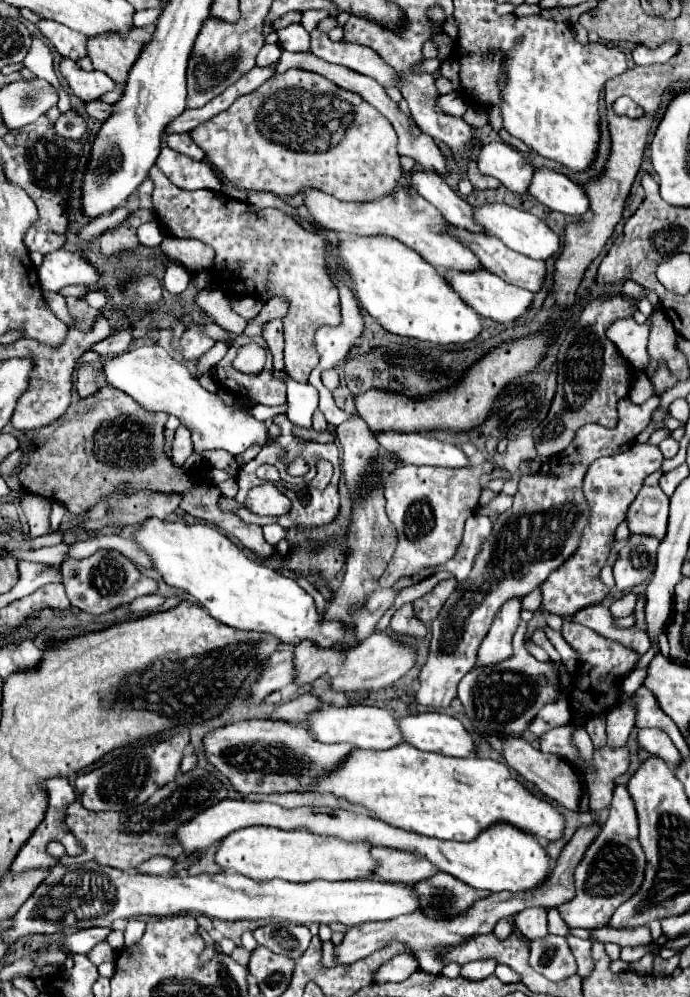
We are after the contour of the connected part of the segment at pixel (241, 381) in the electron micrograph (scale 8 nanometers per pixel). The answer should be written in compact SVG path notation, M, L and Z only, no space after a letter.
M239 336L231 342L229 346L229 352L227 356L215 364L215 376L217 378L223 378L221 384L223 388L227 388L229 392L233 392L235 396L239 398L247 398L255 404L263 404L263 406L277 406L277 404L283 404L287 400L285 396L285 384L275 378L275 370L273 370L273 358L267 354L267 364L265 364L265 370L259 374L259 376L247 376L247 374L241 374L237 372L231 362L237 354L237 348L243 346L243 344L249 344L249 342L257 342L259 346L265 344L265 340L261 336Z

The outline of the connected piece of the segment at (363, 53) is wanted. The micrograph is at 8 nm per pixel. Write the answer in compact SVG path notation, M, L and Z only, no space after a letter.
M313 30L313 54L325 62L347 66L359 74L375 78L381 86L397 86L399 78L373 54L373 50L361 46L361 44L345 44L345 42L333 42L327 34Z

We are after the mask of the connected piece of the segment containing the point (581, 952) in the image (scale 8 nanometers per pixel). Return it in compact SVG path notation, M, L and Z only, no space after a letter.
M567 934L567 942L569 942L569 948L575 954L575 960L577 960L577 966L579 966L577 974L581 976L581 980L585 980L585 976L591 972L591 966L593 966L591 942L581 940L577 936L571 936L571 934Z

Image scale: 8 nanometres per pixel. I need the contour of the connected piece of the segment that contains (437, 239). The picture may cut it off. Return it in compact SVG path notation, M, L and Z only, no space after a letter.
M411 186L399 188L393 194L387 194L373 202L341 202L319 190L303 190L301 196L305 198L305 206L313 216L313 222L319 224L321 228L329 228L339 234L357 234L357 236L383 234L383 236L397 238L399 242L403 242L405 246L421 254L439 272L483 270L479 258L467 246L463 246L463 242L457 236L453 236L447 230L449 222L439 214L439 210L433 204L429 204L425 198L421 198L417 190Z

